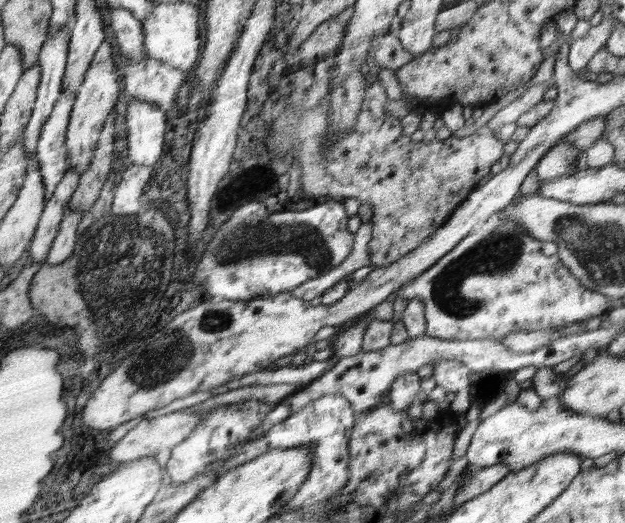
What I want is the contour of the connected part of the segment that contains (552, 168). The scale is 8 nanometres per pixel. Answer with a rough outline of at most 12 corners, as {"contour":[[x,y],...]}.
{"contour":[[561,138],[534,168],[540,183],[585,171],[586,150]]}

